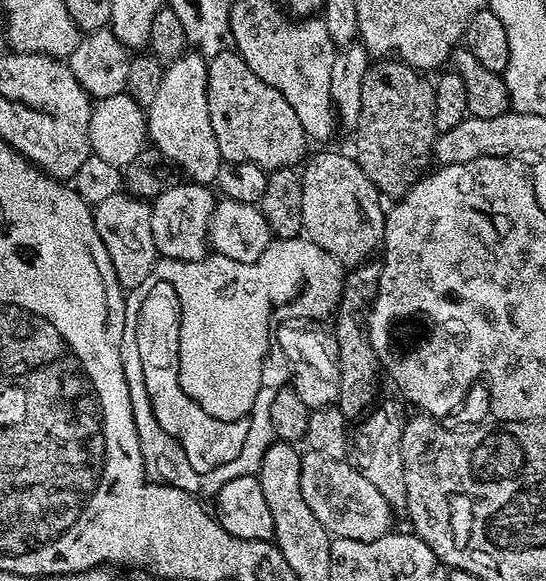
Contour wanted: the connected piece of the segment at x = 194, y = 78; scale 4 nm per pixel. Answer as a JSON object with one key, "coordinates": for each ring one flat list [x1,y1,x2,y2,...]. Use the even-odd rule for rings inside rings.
{"coordinates":[[185,52,181,58,163,67,161,84,158,92,155,93,154,102,146,107,146,117,151,145,160,150,162,156,166,156,187,181,201,184,215,183,222,159,218,152,218,140,214,140,214,128,210,128,208,64,203,55,197,52]]}

